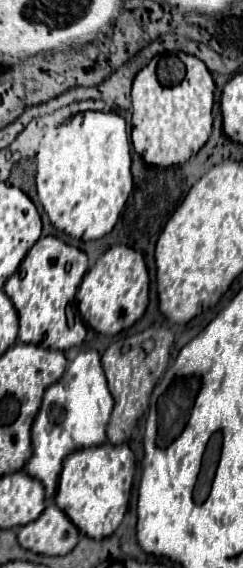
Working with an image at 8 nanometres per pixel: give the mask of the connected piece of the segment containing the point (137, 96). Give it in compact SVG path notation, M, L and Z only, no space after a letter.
M183 55L185 77L181 83L165 87L157 77L157 59L145 65L133 81L133 131L135 151L149 165L179 165L189 161L207 143L213 125L215 83L205 63L193 55Z

